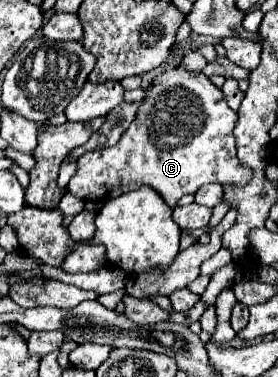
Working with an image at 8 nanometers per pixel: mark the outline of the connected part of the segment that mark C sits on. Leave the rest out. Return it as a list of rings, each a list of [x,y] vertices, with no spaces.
[[[172,67],[160,73],[146,93],[148,99],[118,145],[88,151],[78,159],[78,171],[68,183],[72,195],[84,201],[106,201],[144,183],[156,189],[170,207],[176,207],[182,195],[196,193],[206,183],[242,187],[252,179],[252,171],[246,171],[236,157],[232,135],[236,113],[206,75]]]

